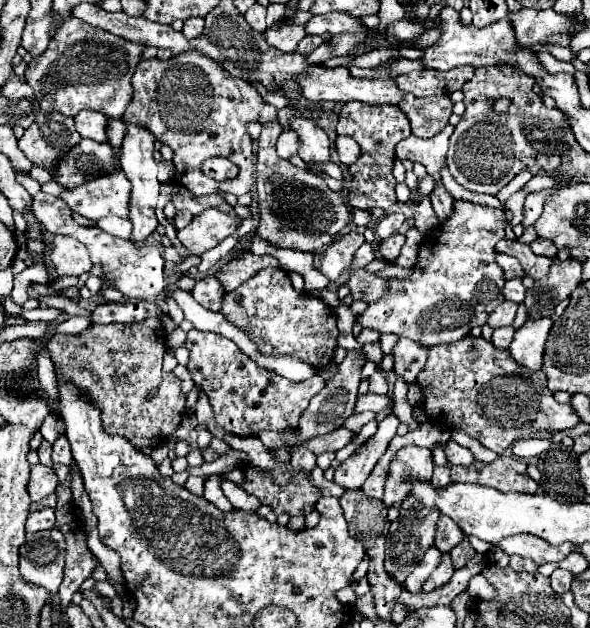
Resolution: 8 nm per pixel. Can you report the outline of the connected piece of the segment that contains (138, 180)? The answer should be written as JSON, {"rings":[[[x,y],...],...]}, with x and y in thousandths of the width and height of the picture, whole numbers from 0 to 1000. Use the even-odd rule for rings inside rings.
{"rings":[[[208,193],[212,202],[215,202],[215,212],[212,212],[212,221],[208,221],[208,231],[205,231],[205,266],[215,279],[215,285],[222,288],[225,295],[225,304],[222,304],[222,355],[225,355],[225,374],[222,374],[222,384],[242,384],[249,381],[269,358],[266,352],[266,342],[263,342],[263,326],[266,326],[266,314],[269,314],[269,298],[273,291],[266,288],[266,260],[259,253],[259,244],[263,244],[263,215],[253,209],[253,205],[242,205],[242,199],[229,199],[229,196],[219,196],[219,193]]]}

